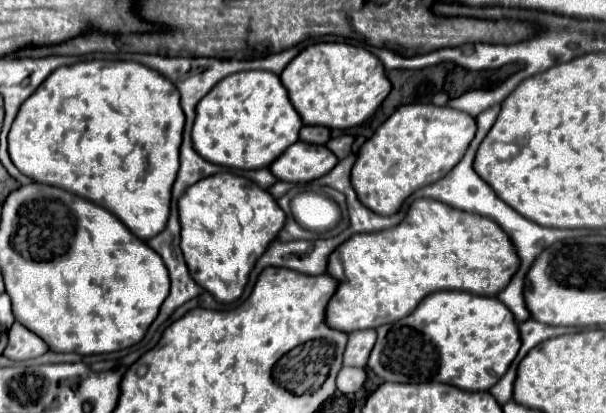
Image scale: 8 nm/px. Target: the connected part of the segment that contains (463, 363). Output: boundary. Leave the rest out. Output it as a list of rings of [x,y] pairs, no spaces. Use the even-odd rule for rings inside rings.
[[[437,291],[427,295],[405,319],[377,329],[377,343],[367,367],[395,383],[439,381],[467,391],[489,391],[509,369],[519,345],[519,325],[497,297]]]

